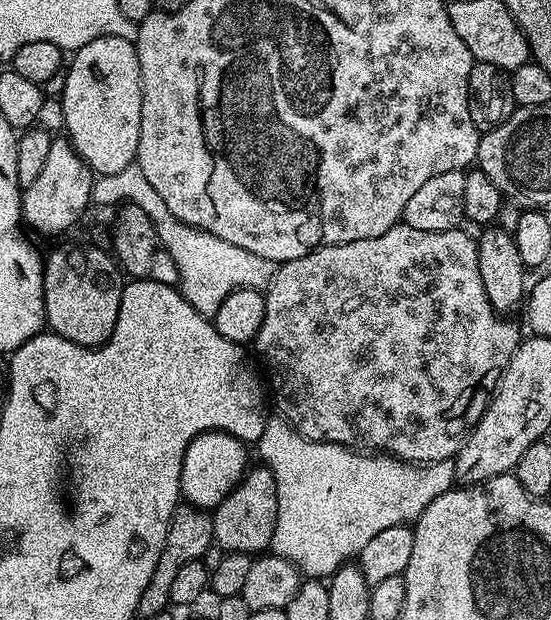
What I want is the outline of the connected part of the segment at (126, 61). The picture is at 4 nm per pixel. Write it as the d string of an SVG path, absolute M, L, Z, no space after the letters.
M99 37L75 50L66 65L66 83L60 102L64 112L63 132L93 174L117 173L135 162L142 127L142 79L136 46L129 38Z

